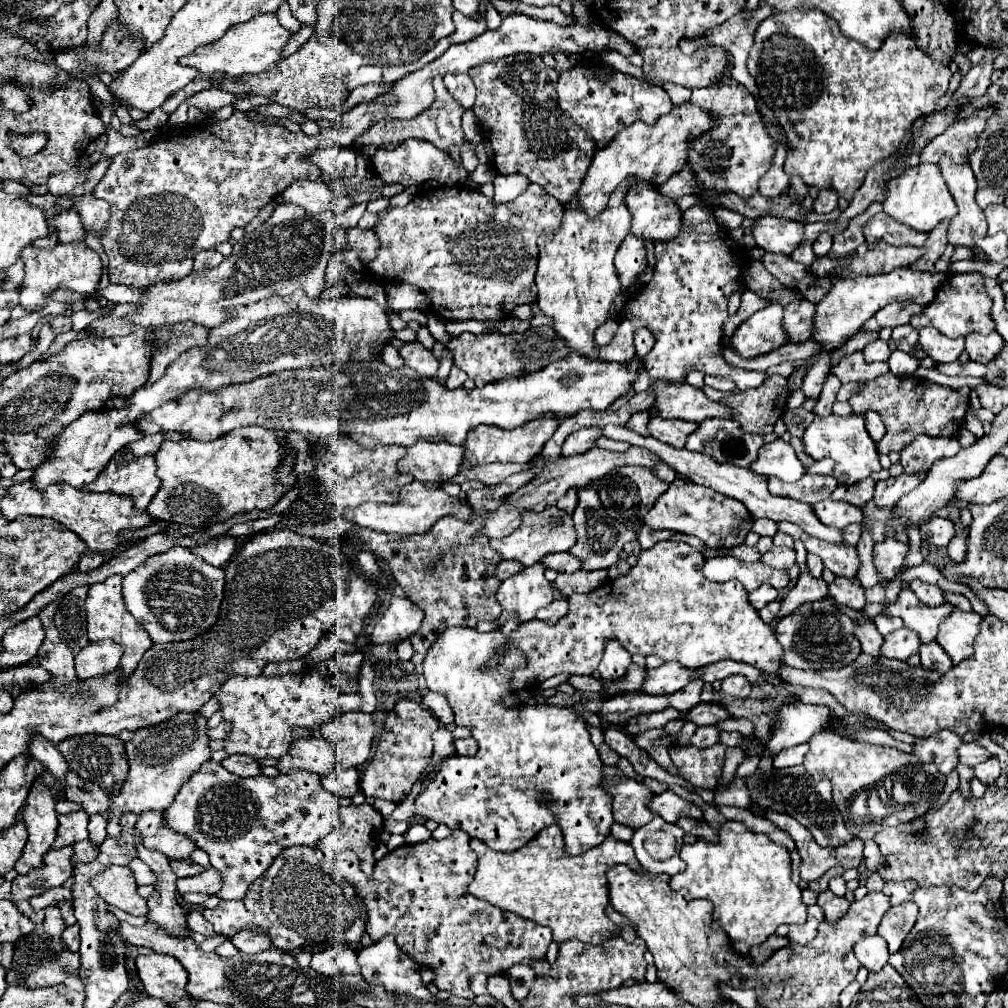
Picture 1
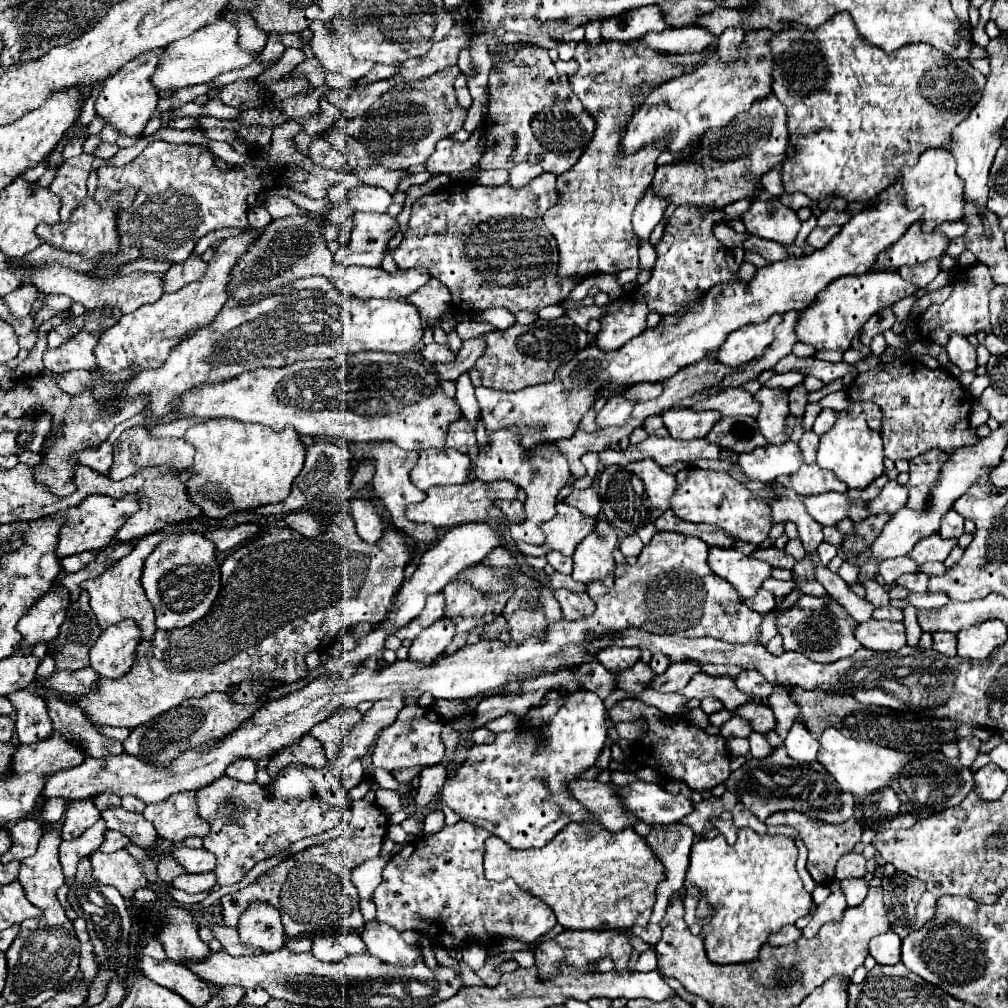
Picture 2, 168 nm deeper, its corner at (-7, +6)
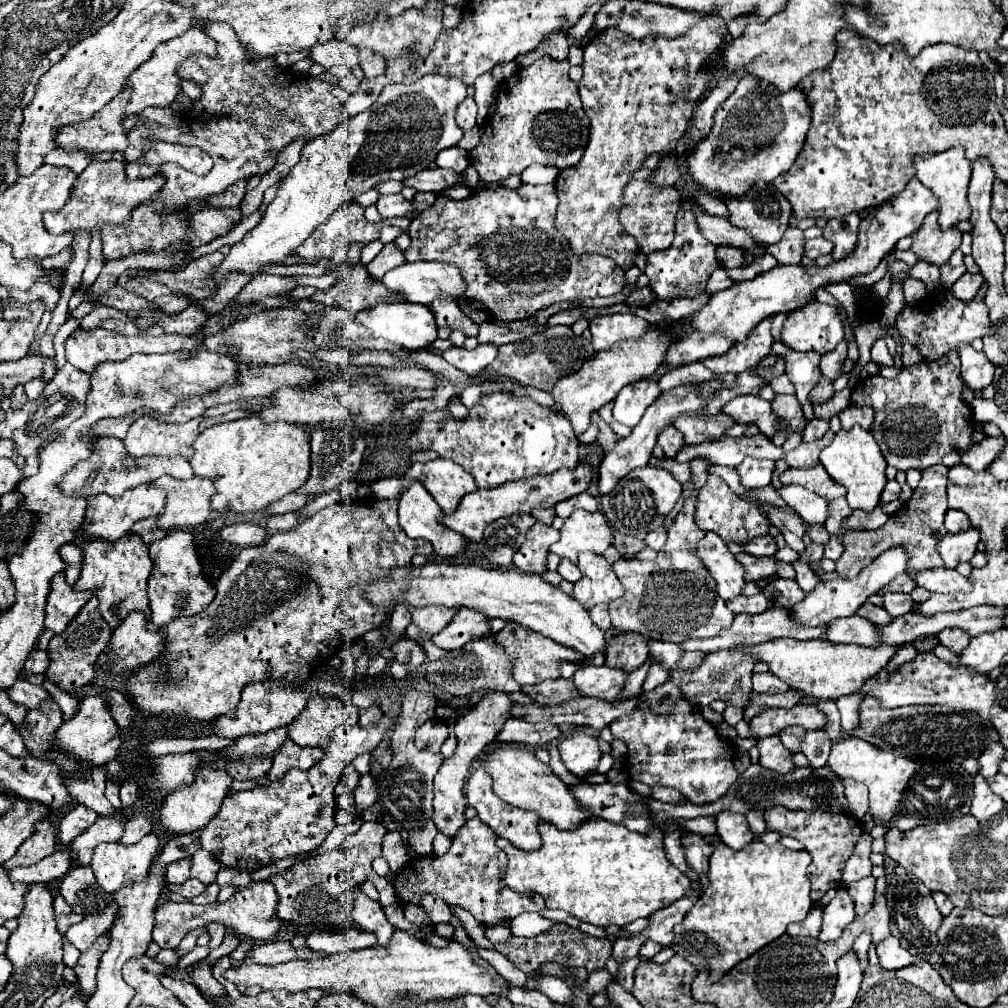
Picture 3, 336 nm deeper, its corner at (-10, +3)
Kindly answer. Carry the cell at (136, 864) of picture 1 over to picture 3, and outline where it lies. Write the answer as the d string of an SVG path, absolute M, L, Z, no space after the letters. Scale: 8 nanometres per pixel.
M183 858L183 860L177 860L173 864L169 864L167 868L167 884L183 884L191 878L189 874L191 870L191 858Z

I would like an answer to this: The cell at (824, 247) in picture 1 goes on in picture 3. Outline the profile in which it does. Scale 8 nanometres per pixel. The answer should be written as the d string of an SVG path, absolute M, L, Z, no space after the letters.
M813 238L813 240L807 240L807 244L805 244L805 256L811 260L815 260L823 254L831 254L831 250L833 250L833 244L829 244L829 240L825 240L825 238Z

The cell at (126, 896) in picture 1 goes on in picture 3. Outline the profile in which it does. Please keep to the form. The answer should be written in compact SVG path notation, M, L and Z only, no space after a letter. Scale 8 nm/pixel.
M153 832L131 846L119 842L99 844L91 862L97 884L105 892L115 892L127 880L143 880L157 856L157 850L159 840Z

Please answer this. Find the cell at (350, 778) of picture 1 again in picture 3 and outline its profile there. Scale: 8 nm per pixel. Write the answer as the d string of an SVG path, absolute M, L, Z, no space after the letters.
M347 764L347 766L343 768L343 774L341 774L339 784L335 786L335 796L341 796L341 794L351 792L351 790L357 786L357 780L359 780L359 772L355 770L353 764Z

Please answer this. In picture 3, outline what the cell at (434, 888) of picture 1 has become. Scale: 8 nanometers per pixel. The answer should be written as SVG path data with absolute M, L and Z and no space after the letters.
M479 818L467 820L467 826L461 828L445 856L437 858L431 854L407 862L403 872L393 882L397 898L401 902L419 904L421 896L439 894L447 904L461 906L473 916L483 916L481 924L487 926L499 924L501 918L515 918L521 912L541 912L545 908L545 900L539 894L523 896L501 882L507 866L507 854L495 846L495 840L497 834L493 834L493 830Z

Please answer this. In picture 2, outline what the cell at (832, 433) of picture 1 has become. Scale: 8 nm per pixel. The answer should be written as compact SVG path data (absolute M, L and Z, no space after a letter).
M842 413L834 427L820 435L820 445L818 445L818 465L822 469L830 469L836 473L840 481L844 481L850 489L862 489L866 487L872 479L884 473L882 465L882 439L880 433L872 431L866 423L866 415L852 417L848 413Z

